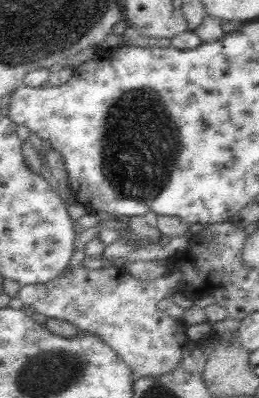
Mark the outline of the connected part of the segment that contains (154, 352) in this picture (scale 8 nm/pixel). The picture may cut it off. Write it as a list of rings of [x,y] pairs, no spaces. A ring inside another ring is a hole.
[[[80,266],[47,284],[21,285],[17,298],[25,307],[33,307],[34,313],[70,322],[83,333],[97,335],[117,352],[133,374],[159,376],[177,366],[184,346],[190,341],[190,329],[184,321],[173,320],[157,307],[159,300],[170,299],[182,278],[183,273],[175,270],[143,285],[123,268],[84,270]]]

